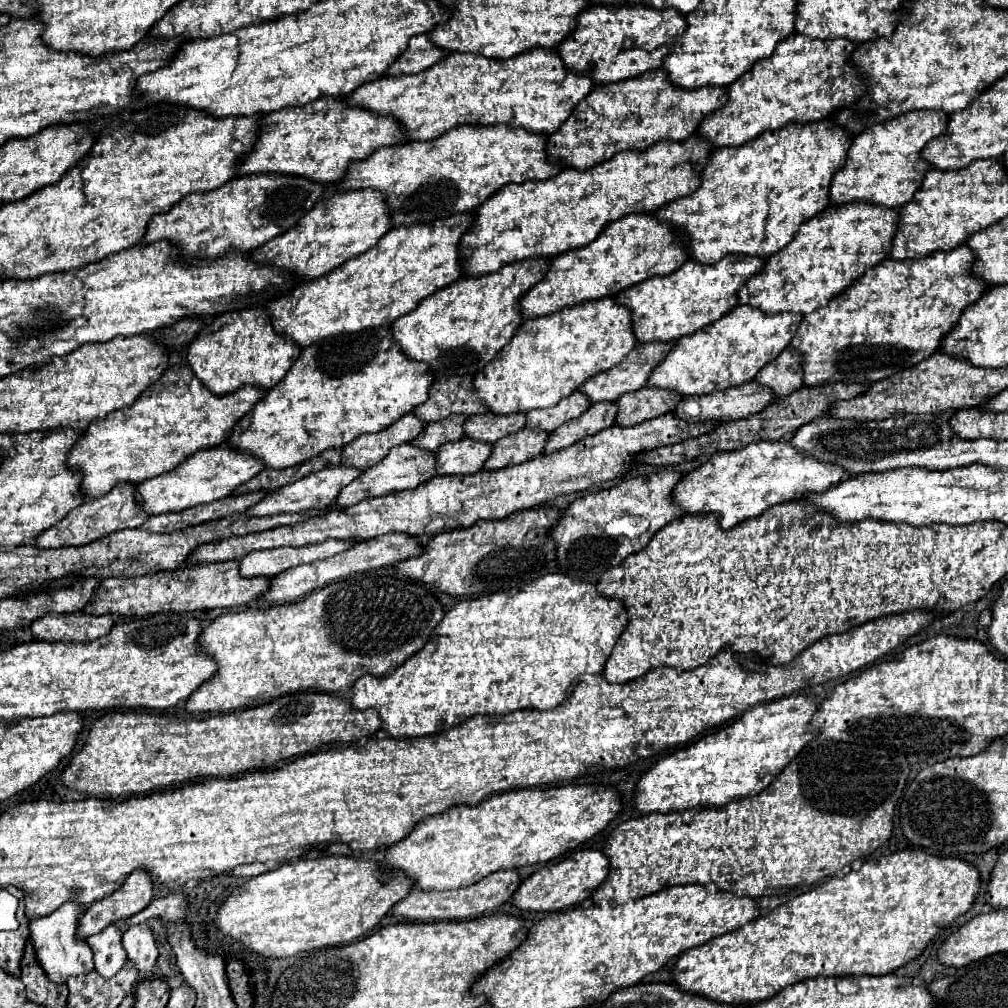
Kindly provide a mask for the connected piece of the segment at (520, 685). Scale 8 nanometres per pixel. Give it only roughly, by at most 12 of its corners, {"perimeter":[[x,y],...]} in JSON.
{"perimeter":[[589,581],[463,599],[353,709],[393,737],[553,709],[627,625]]}

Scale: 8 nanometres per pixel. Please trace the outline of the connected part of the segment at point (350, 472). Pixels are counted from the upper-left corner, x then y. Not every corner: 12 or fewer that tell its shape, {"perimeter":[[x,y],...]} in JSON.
{"perimeter":[[331,467],[267,493],[249,517],[327,509],[361,471]]}

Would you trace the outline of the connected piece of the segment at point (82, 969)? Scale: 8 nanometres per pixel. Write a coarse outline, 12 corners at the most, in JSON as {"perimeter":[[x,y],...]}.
{"perimeter":[[75,901],[29,923],[37,961],[57,985],[93,971],[75,939]]}

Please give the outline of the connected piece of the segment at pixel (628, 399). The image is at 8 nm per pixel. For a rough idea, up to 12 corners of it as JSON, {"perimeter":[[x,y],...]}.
{"perimeter":[[641,387],[617,399],[615,425],[633,427],[669,413],[675,391]]}

